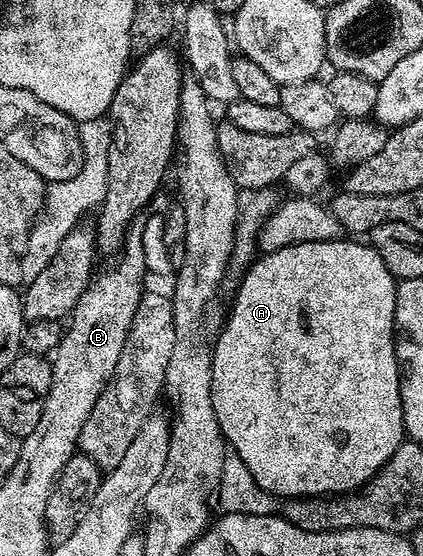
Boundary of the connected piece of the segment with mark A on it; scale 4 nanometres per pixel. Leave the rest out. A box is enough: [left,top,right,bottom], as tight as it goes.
[211,238,404,498]

